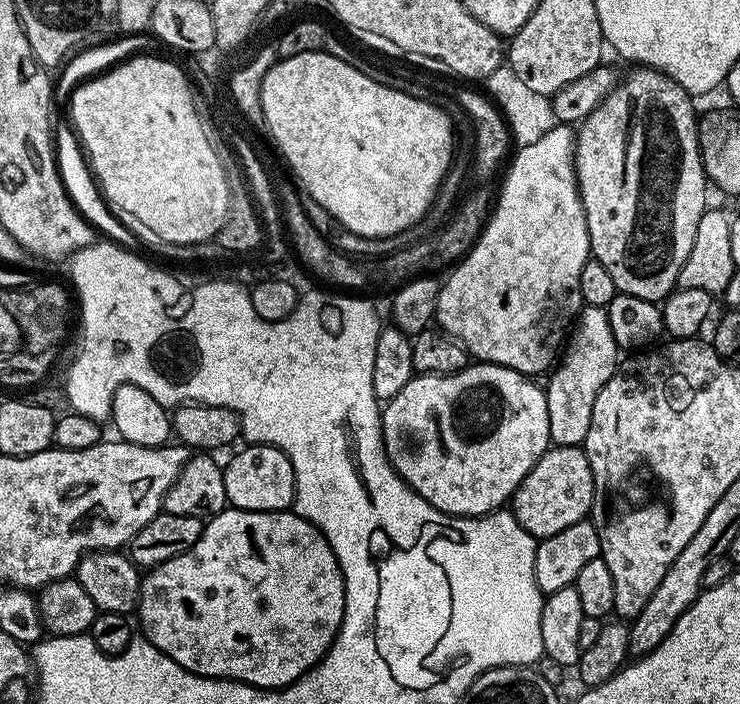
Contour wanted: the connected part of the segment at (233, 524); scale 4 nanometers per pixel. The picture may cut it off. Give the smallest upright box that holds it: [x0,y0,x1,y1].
[138,507,344,688]

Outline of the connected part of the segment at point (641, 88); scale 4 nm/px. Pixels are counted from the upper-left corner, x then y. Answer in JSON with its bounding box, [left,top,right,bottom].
[576,66,710,302]

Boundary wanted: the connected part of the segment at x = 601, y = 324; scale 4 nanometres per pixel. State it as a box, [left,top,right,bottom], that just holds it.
[546,307,618,445]

